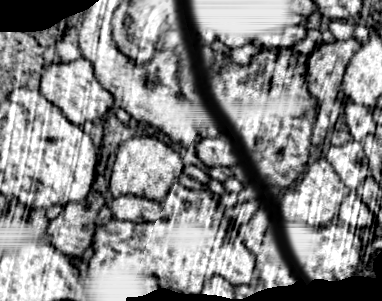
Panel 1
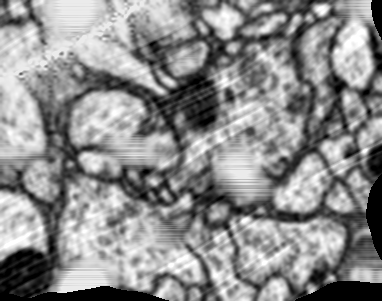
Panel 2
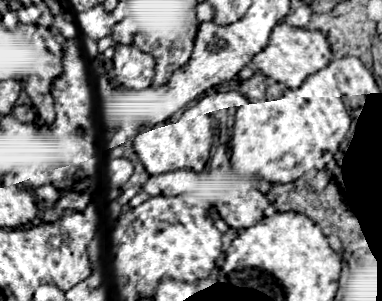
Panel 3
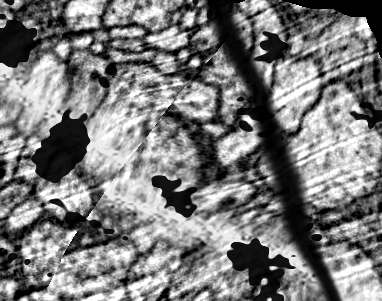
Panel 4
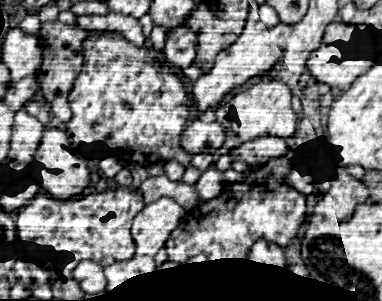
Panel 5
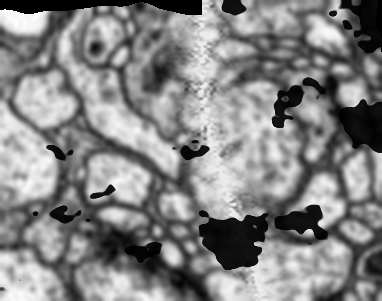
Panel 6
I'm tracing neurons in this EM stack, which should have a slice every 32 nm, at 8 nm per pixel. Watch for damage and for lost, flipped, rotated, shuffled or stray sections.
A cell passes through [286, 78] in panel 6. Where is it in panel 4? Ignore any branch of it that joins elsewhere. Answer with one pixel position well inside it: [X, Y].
[90, 73]

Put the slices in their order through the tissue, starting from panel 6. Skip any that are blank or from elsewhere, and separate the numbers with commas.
6, 5, 4, 3, 1, 2

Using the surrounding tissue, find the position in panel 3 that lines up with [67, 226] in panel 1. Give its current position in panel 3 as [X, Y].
[247, 203]

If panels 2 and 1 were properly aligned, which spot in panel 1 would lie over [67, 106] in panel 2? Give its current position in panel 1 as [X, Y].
[116, 149]

